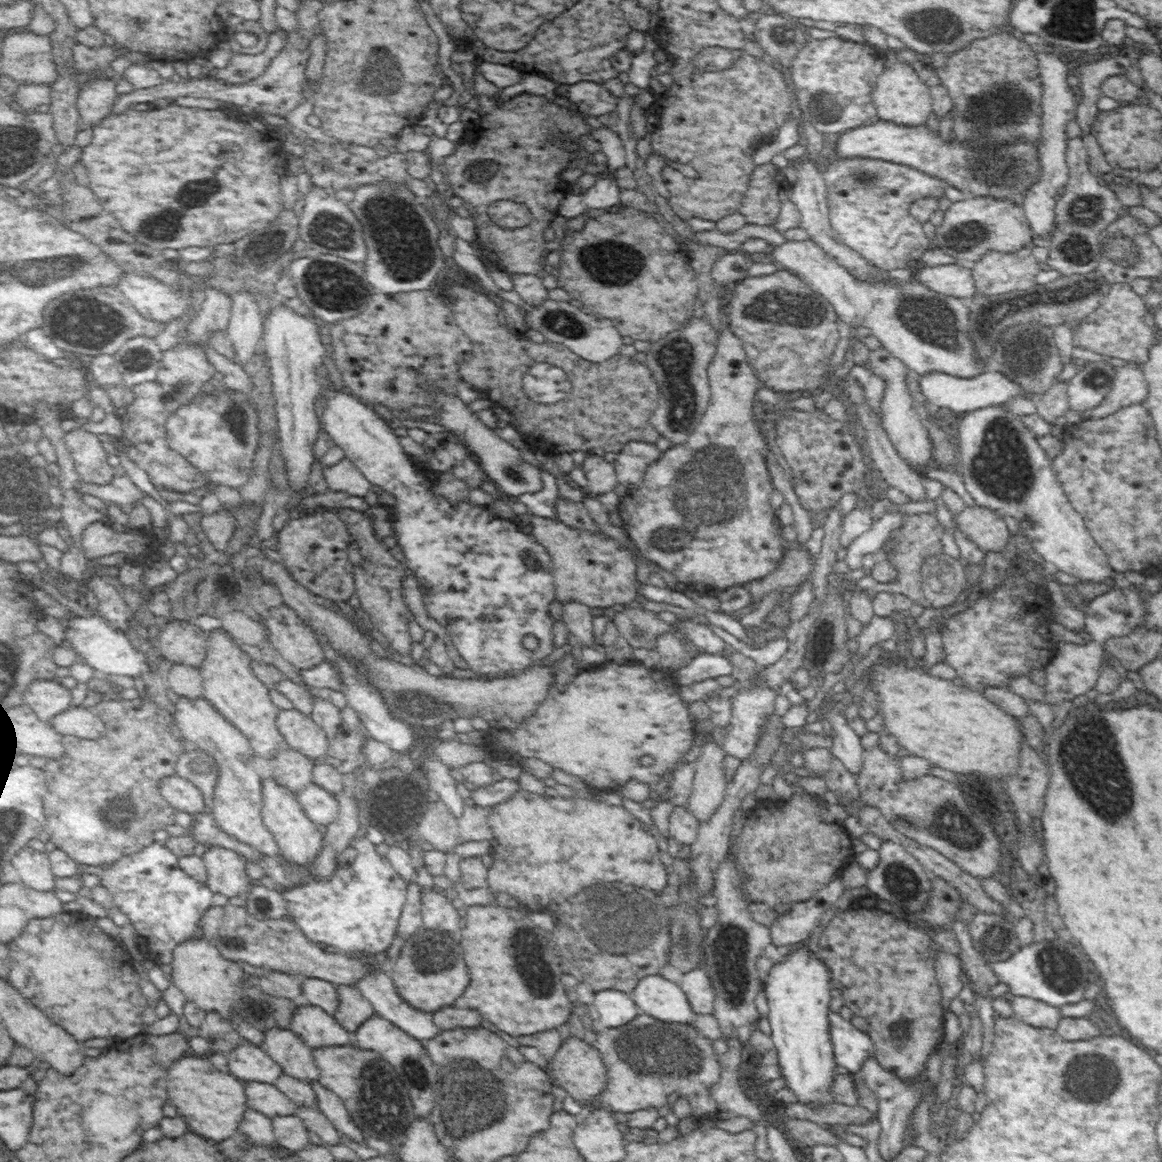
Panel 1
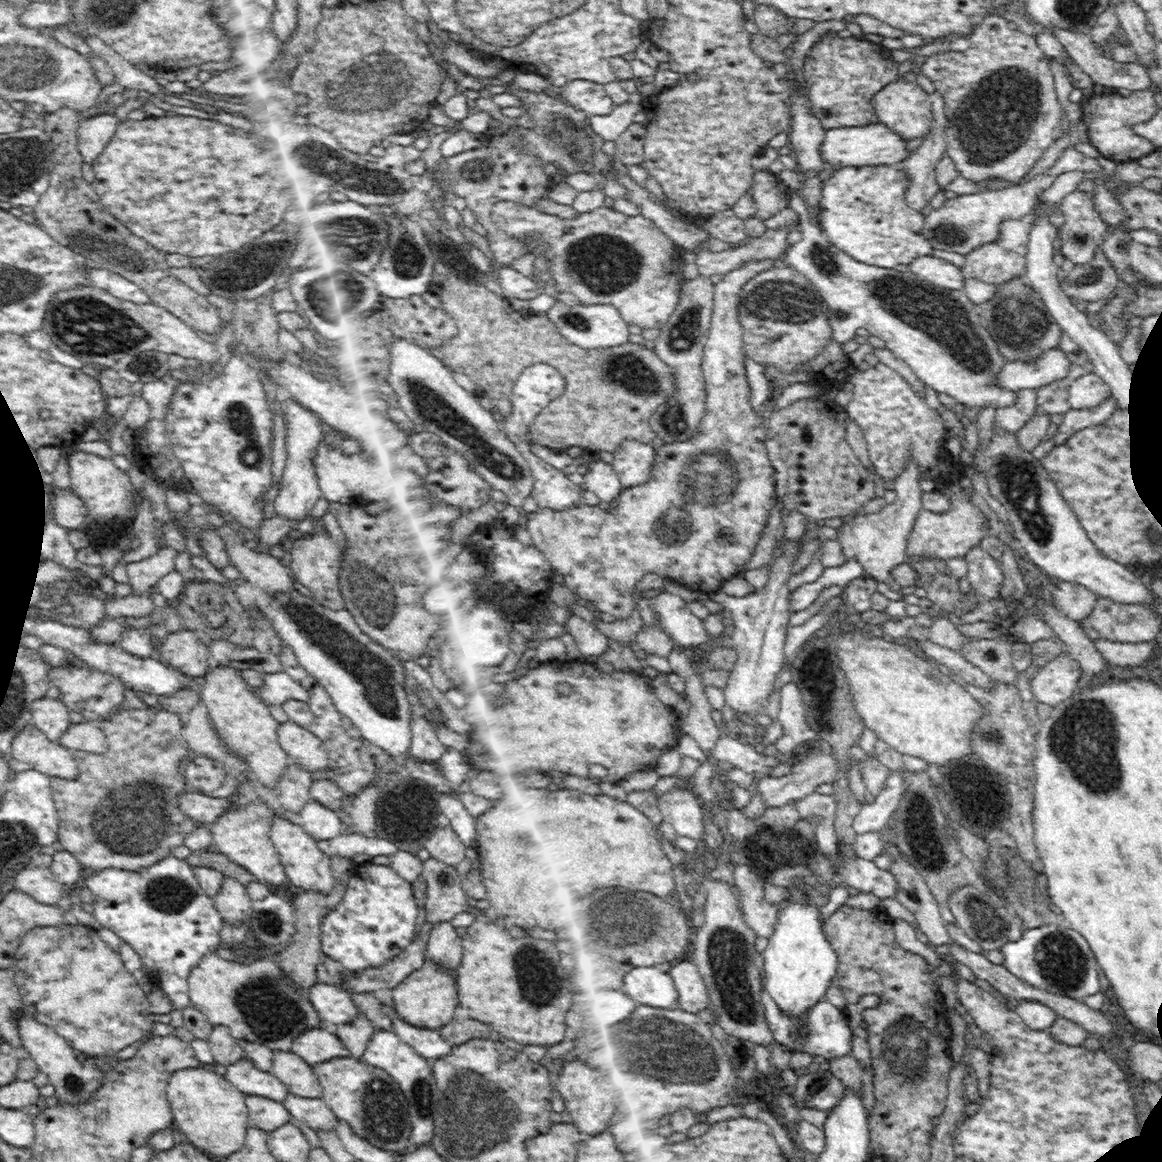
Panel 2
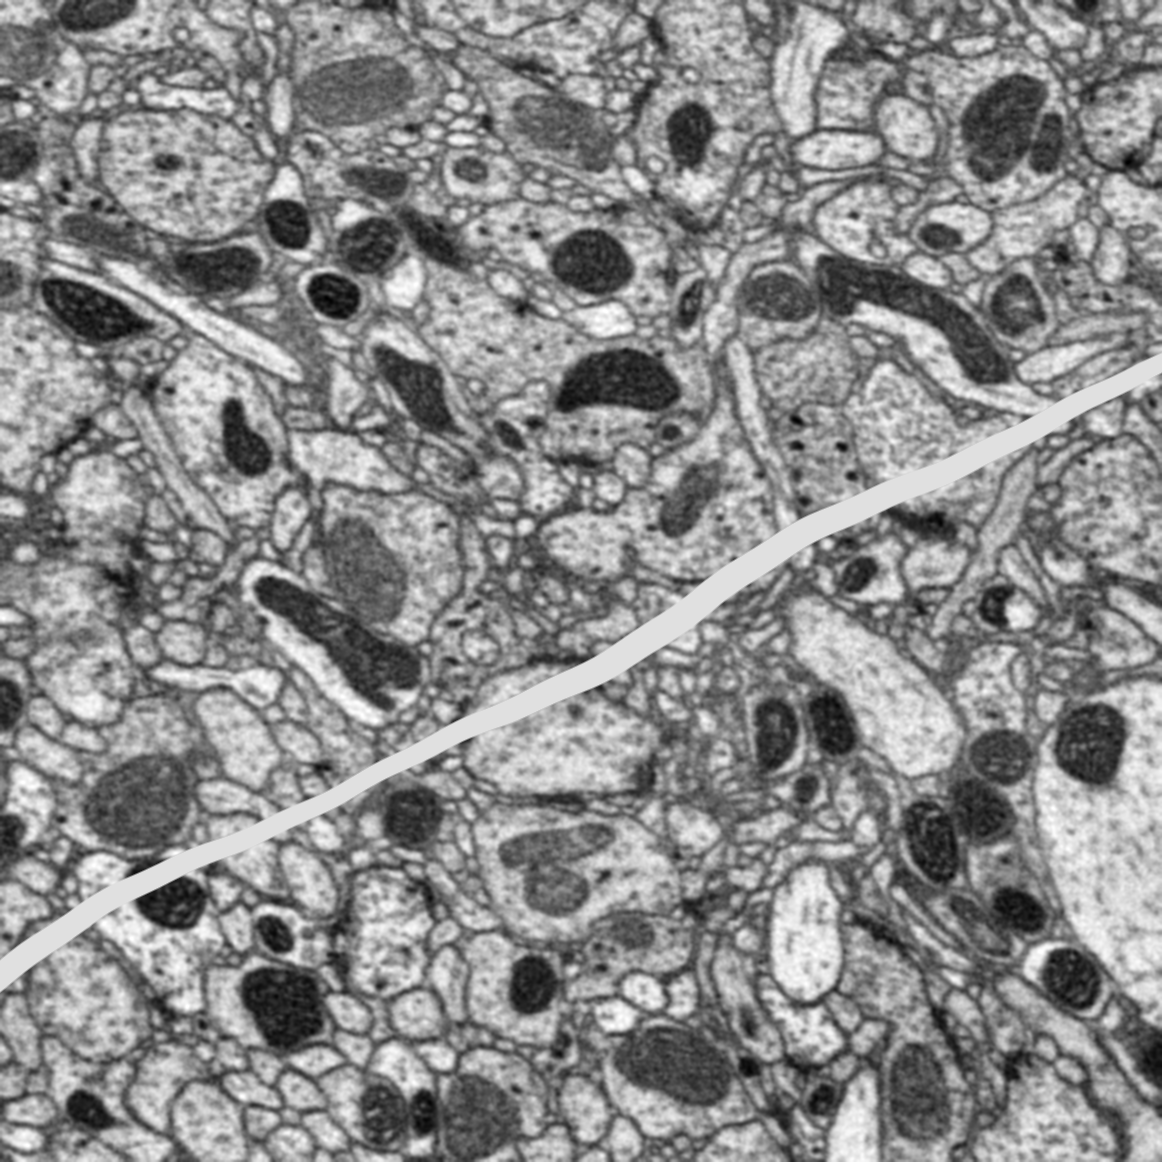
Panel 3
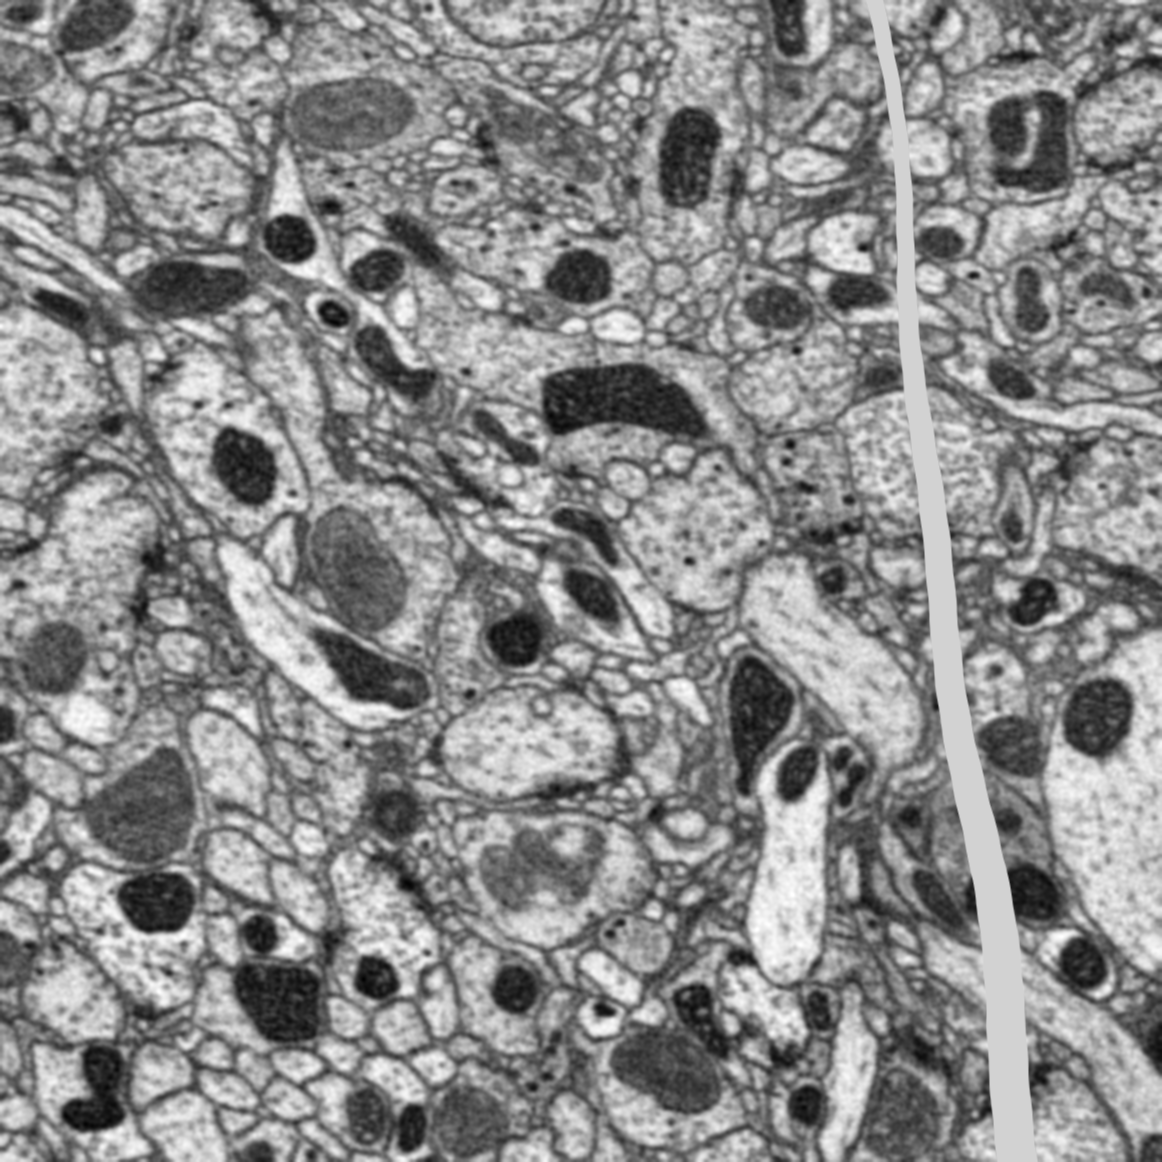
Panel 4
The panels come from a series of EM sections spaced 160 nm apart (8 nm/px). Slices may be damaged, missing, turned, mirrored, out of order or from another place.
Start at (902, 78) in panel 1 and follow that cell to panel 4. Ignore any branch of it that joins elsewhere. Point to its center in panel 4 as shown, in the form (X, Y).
(921, 147)

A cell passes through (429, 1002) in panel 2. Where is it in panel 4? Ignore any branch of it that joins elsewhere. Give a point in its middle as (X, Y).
(400, 1028)

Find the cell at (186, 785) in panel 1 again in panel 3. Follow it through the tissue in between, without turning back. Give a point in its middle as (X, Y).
(223, 796)

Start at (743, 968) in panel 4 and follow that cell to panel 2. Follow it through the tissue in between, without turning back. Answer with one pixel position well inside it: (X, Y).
(823, 1030)

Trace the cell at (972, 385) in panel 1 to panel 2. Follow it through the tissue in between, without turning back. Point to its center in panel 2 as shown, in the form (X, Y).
(1053, 366)

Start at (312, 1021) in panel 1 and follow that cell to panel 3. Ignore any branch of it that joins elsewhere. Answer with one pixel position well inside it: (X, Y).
(318, 1060)

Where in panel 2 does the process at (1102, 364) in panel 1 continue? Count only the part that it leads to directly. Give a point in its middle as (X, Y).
(1085, 393)

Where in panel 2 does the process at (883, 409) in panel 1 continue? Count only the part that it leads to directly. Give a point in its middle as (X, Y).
(880, 542)

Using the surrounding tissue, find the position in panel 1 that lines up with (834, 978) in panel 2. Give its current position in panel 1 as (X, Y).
(836, 984)

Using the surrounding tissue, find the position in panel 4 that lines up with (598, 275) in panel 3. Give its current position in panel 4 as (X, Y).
(595, 287)

